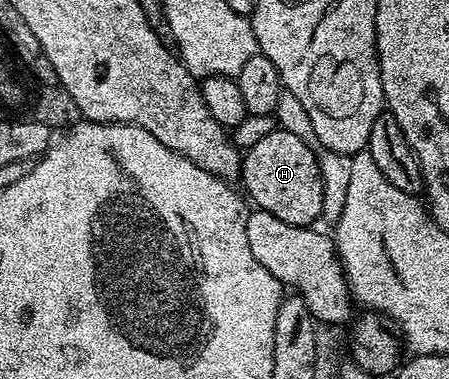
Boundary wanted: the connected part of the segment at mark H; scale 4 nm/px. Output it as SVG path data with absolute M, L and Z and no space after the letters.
M279 127L254 143L243 154L239 175L245 191L252 196L251 204L270 211L270 215L278 215L282 223L311 226L319 222L323 211L323 183L316 154L302 139Z

